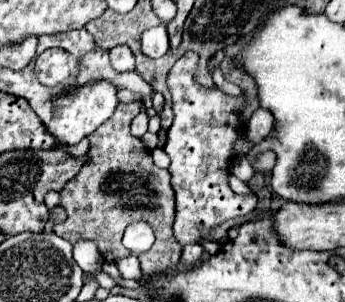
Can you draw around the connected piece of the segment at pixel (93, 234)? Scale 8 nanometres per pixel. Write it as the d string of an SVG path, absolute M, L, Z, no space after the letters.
M140 102L118 104L112 118L108 118L104 126L88 136L92 144L88 152L90 160L82 166L76 178L72 178L72 182L62 188L58 206L66 210L68 218L64 224L56 224L54 232L72 244L80 238L94 240L106 262L116 262L130 254L122 246L124 228L132 222L144 220L152 226L156 242L148 252L138 254L138 260L144 274L160 274L178 266L182 246L172 234L174 190L170 186L170 174L168 170L158 168L142 140L130 134L130 122L138 112Z

